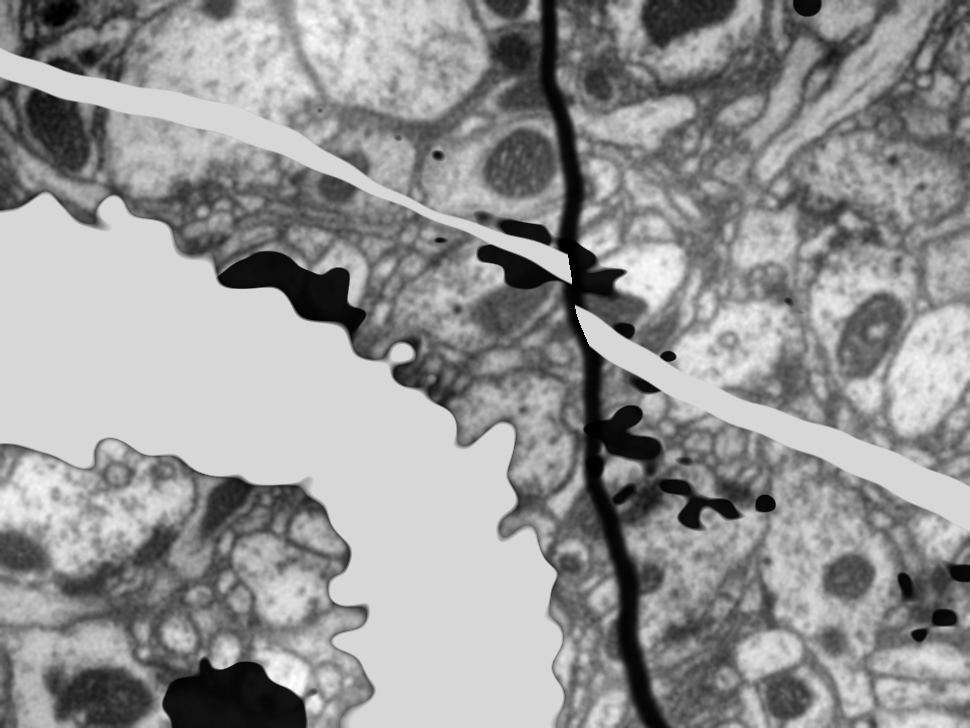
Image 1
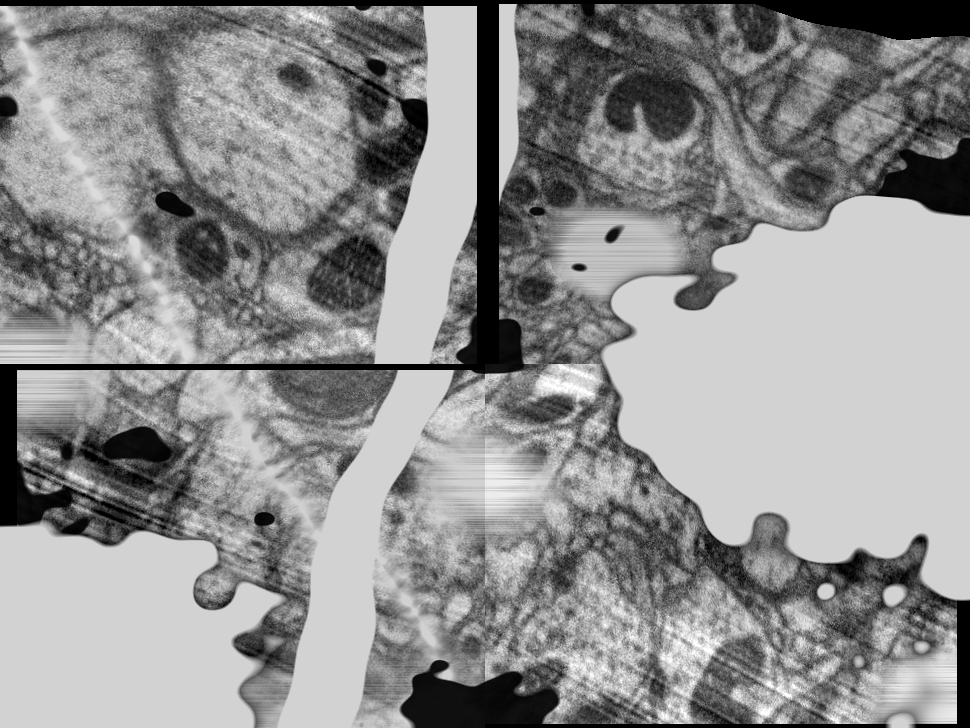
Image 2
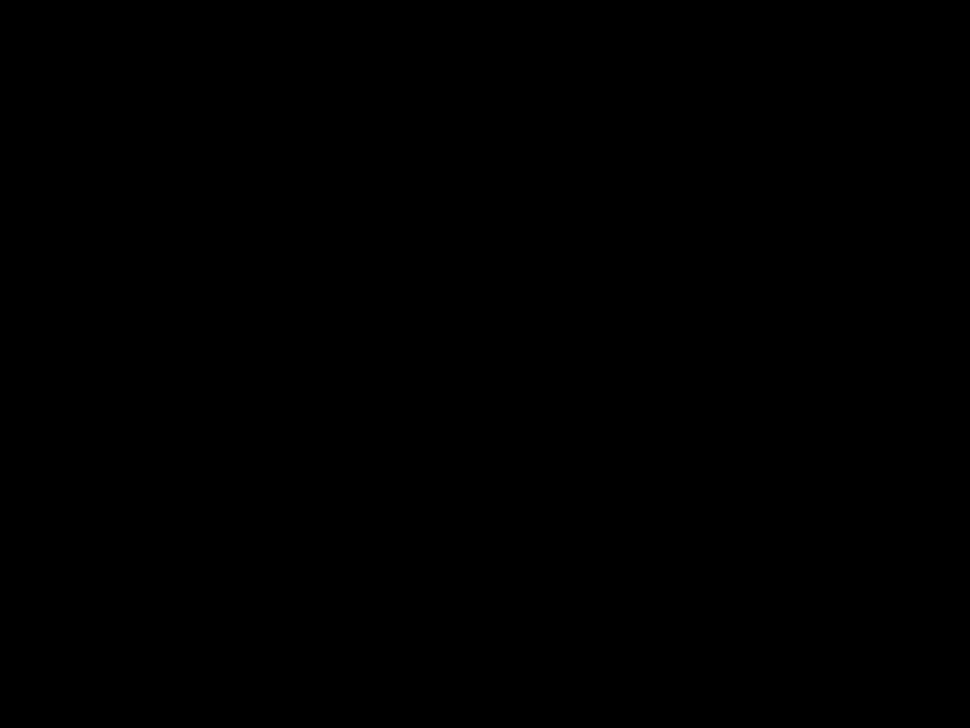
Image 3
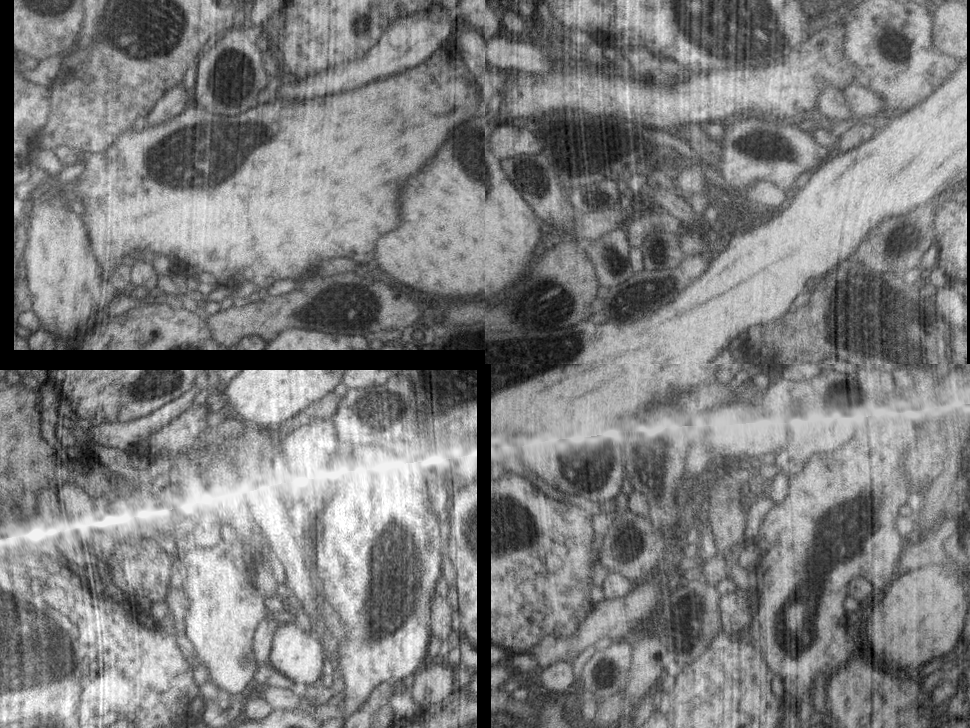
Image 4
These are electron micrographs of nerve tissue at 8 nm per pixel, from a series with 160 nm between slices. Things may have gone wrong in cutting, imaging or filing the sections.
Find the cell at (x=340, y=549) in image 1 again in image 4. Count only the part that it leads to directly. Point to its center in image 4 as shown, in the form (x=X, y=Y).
(x=299, y=656)

